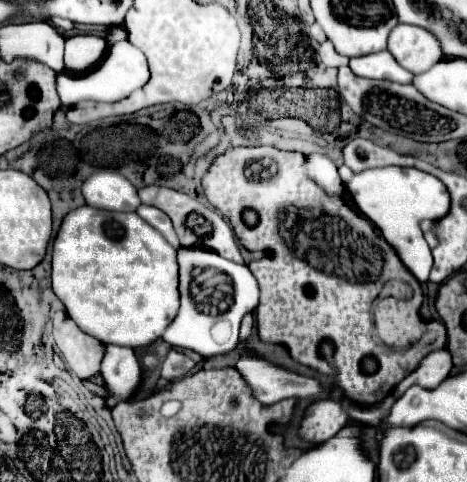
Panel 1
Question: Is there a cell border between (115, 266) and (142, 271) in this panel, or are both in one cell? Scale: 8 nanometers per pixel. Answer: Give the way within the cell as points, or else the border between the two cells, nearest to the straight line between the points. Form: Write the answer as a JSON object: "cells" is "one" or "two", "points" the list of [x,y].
{"cells":"one","points":[[129,271]]}

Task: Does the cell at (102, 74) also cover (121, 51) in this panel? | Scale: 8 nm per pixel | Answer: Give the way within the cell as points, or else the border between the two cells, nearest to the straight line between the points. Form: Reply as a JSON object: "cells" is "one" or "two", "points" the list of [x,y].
{"cells":"one","points":[[112,64]]}

